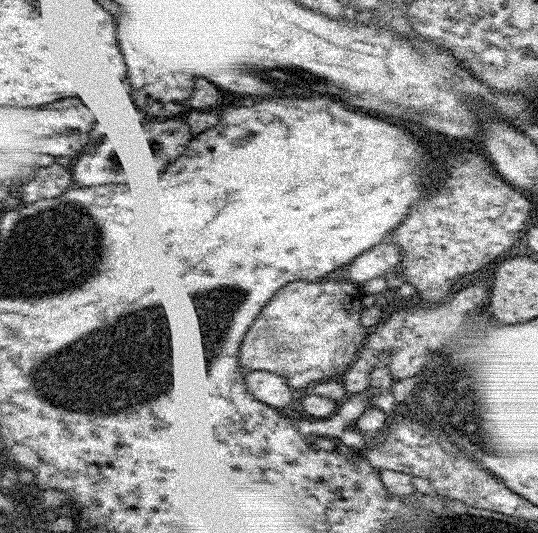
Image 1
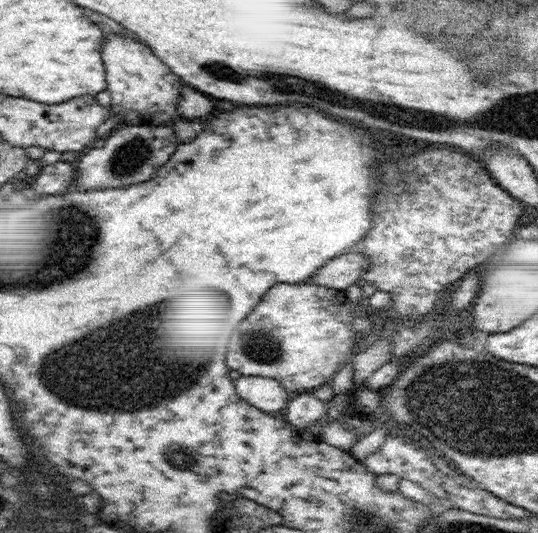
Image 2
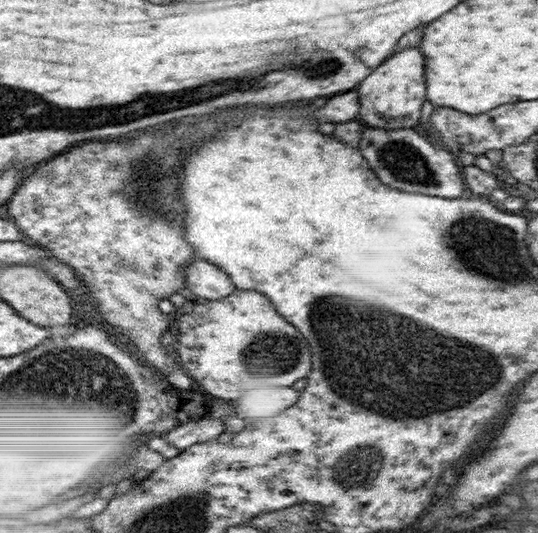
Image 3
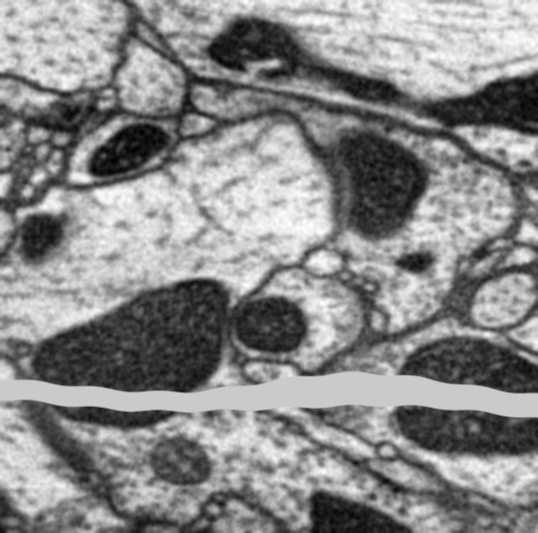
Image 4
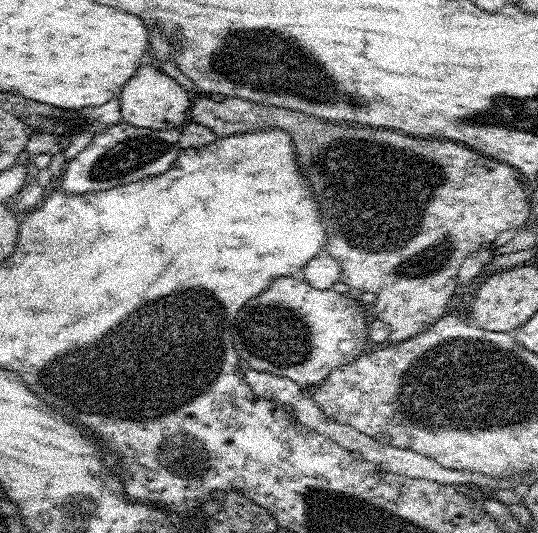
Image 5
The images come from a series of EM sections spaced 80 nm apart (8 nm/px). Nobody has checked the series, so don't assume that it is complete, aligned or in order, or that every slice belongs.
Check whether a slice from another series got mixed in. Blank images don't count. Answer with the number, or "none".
none

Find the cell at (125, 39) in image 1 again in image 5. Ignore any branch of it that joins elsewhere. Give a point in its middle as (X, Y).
(152, 100)

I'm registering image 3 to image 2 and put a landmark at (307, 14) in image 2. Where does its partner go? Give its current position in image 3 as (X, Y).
(229, 12)

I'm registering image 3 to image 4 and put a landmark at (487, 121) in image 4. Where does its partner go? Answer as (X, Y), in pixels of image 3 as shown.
(40, 127)

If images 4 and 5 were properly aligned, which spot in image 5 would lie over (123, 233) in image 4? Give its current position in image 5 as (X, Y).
(123, 238)

